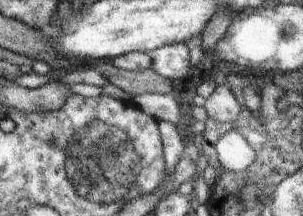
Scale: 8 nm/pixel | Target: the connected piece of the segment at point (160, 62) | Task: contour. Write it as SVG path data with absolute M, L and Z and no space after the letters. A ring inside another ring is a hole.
M171 44L163 46L157 50L150 51L148 54L152 59L152 68L167 79L181 79L185 77L191 67L189 62L188 44Z

